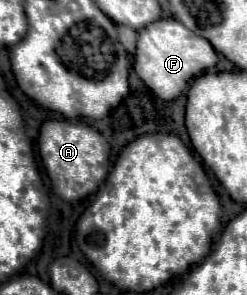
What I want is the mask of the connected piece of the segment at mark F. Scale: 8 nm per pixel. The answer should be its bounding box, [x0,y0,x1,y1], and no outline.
[134,18,218,100]

